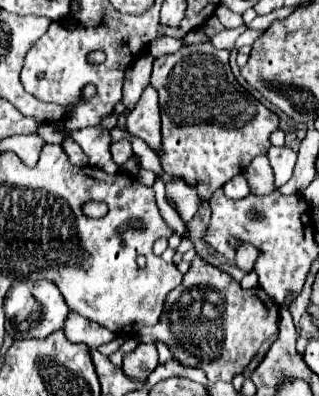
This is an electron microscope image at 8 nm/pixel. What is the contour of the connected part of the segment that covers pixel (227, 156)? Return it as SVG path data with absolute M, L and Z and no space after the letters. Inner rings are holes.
M197 43L197 45L185 45L177 53L161 55L153 63L151 85L159 93L159 107L163 121L163 155L161 155L163 169L169 175L183 177L189 185L195 185L203 199L211 199L211 195L219 187L223 187L235 175L243 173L257 155L265 155L267 149L271 147L269 135L277 129L279 117L259 101L255 101L253 95L237 83L229 67L229 51L215 49L211 43ZM239 97L247 97L245 105L251 101L251 107L247 111L243 111L245 107L229 109L235 101L239 101Z

